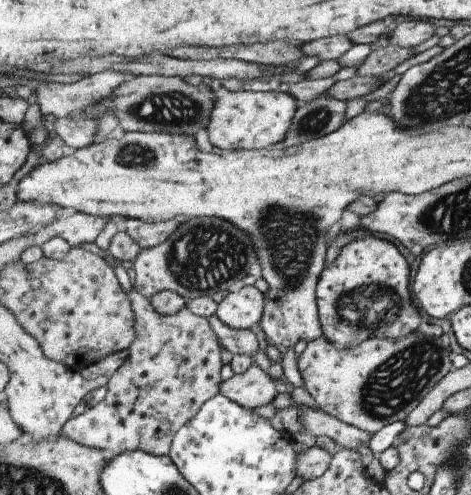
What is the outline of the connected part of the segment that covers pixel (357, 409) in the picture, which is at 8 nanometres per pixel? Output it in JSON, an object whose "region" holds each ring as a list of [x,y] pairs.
{"region":[[[413,331],[397,340],[372,338],[356,347],[337,350],[324,336],[308,343],[307,349],[300,356],[299,370],[304,379],[304,386],[294,387],[298,392],[290,393],[294,403],[312,409],[320,409],[325,414],[354,426],[370,436],[387,425],[405,421],[408,414],[420,404],[428,392],[451,372],[453,354],[444,348],[441,338],[423,336]]]}

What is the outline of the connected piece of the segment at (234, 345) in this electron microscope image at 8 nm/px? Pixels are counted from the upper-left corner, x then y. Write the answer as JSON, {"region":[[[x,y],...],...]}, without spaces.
{"region":[[[217,315],[212,316],[212,326],[216,326],[221,344],[235,356],[249,355],[255,360],[255,357],[261,352],[260,340],[254,330],[234,329],[225,324]]]}

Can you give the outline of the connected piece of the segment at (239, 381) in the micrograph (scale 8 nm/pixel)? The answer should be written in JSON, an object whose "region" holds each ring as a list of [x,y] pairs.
{"region":[[[255,364],[245,374],[235,374],[227,380],[222,386],[221,393],[248,409],[273,404],[281,394],[272,376],[258,364]]]}

